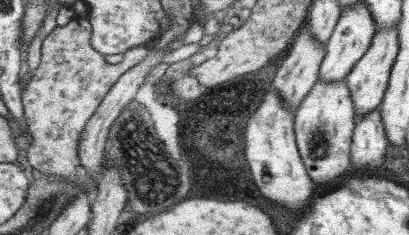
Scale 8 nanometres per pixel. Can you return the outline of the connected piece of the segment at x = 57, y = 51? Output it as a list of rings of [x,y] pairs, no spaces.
[[[80,16],[70,19],[64,26],[56,25],[42,40],[40,63],[21,93],[23,117],[27,130],[32,137],[26,151],[28,164],[44,175],[52,174],[63,182],[70,181],[72,184],[77,177],[74,170],[79,165],[77,142],[86,121],[94,114],[98,103],[103,99],[108,89],[118,80],[118,77],[122,76],[132,65],[138,64],[143,58],[146,58],[150,51],[148,48],[137,46],[131,48],[119,63],[106,63],[103,55],[90,46],[90,27],[86,18]]]

